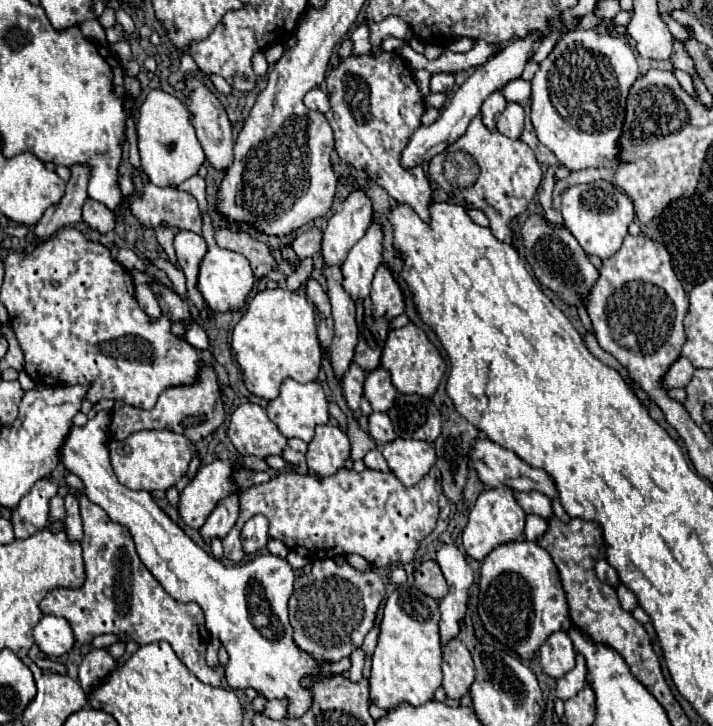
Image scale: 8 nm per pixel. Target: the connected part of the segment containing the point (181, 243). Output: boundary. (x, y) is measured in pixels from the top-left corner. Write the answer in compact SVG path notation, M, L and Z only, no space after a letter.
M182 229L174 235L174 249L176 249L178 265L188 279L188 297L192 299L194 307L198 309L200 319L208 319L208 307L204 303L200 303L202 295L196 289L196 277L198 277L200 261L206 253L206 241L202 239L202 235L196 235L192 231Z

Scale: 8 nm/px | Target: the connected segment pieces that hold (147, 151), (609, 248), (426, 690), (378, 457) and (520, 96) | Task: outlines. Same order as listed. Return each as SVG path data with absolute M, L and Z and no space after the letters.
M162 89L148 91L138 111L138 151L142 159L142 169L150 177L150 183L158 187L180 185L182 181L194 177L198 173L198 167L206 161L190 117L192 113L178 97Z
M592 181L566 189L562 195L562 217L568 231L578 239L588 255L608 259L620 249L624 237L628 235L628 225L634 221L634 205L630 197L612 183Z
M402 585L386 597L380 621L378 645L372 655L370 701L382 709L392 709L398 701L422 705L432 699L442 683L442 643L438 633L438 601L416 587Z
M378 449L368 451L368 453L366 453L366 457L364 457L364 463L366 463L366 467L368 467L368 469L388 471L388 463L384 461L384 457L382 457L382 453L380 453Z
M518 77L518 79L512 79L512 81L508 81L508 85L504 85L504 87L500 87L498 91L504 95L504 99L506 101L514 101L514 103L524 103L524 101L528 101L530 99L530 81L524 81L522 77Z

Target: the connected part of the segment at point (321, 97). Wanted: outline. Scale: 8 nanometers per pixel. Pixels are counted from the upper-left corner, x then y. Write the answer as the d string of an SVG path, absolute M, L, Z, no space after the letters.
M314 89L314 91L308 91L306 97L304 97L304 105L312 111L320 111L320 113L326 113L330 109L328 105L328 95L320 89Z

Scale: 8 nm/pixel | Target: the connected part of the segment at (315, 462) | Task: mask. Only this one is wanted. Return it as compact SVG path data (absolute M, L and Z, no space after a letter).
M318 425L316 435L308 443L308 451L306 451L308 469L312 469L320 477L326 477L326 475L332 475L338 469L342 469L344 461L348 457L350 457L350 441L348 441L346 433L340 427L334 427L334 425Z

